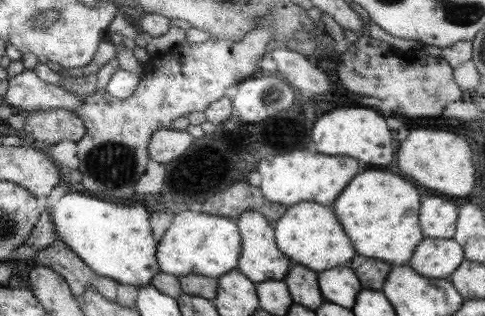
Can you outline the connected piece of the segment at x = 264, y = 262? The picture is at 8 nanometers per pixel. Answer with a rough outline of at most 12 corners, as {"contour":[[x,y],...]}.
{"contour":[[251,210],[239,216],[238,269],[256,283],[285,278],[292,264],[275,225]]}

